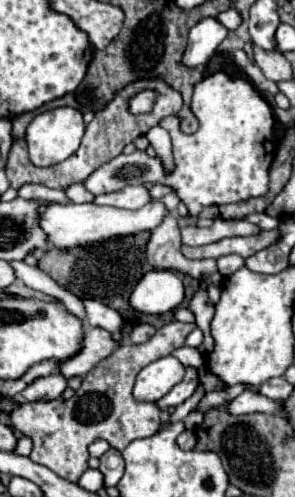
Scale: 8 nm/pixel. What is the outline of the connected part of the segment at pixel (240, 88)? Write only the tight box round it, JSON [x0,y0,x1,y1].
[85,71,279,217]

